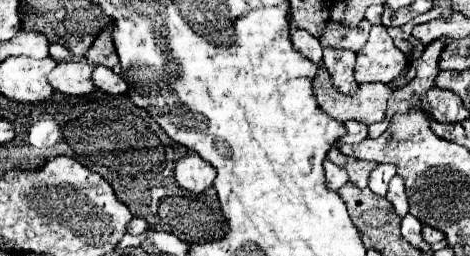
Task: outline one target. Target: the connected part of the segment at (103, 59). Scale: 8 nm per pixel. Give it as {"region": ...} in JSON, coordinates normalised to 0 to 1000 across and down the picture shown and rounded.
{"region":[[[228,98],[206,137],[206,152],[198,160],[198,176],[185,191],[181,238],[189,254],[223,254],[223,262],[240,270],[253,246],[249,207],[245,207],[245,184],[240,184],[240,160],[236,160],[236,129],[240,129],[240,98]]]}

